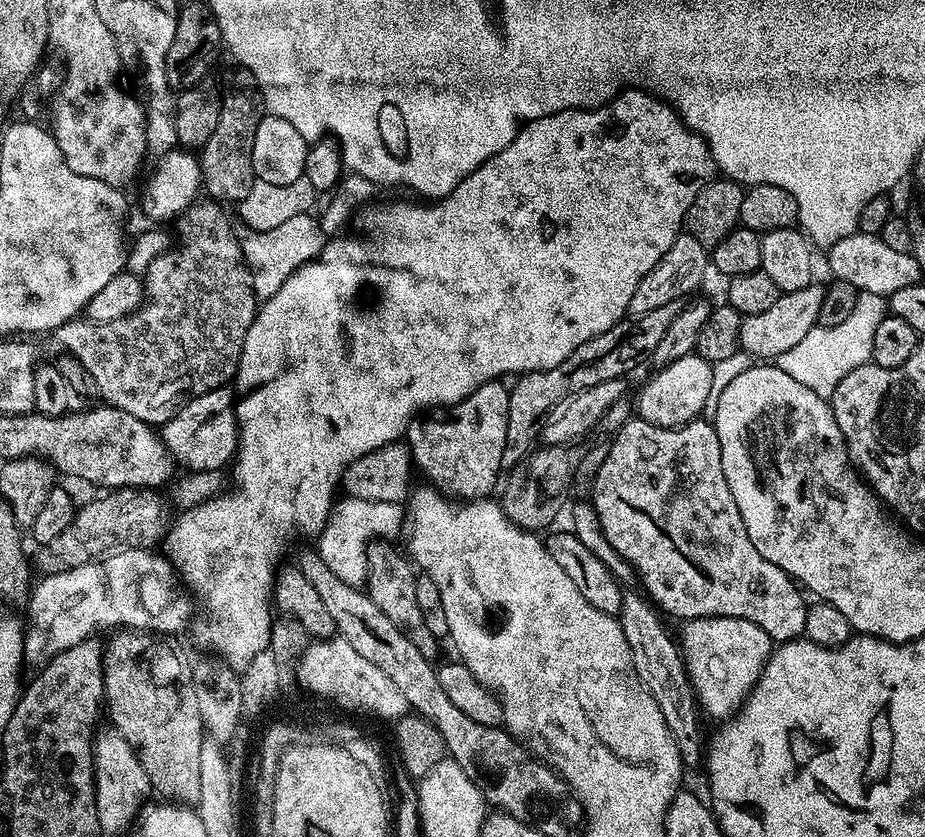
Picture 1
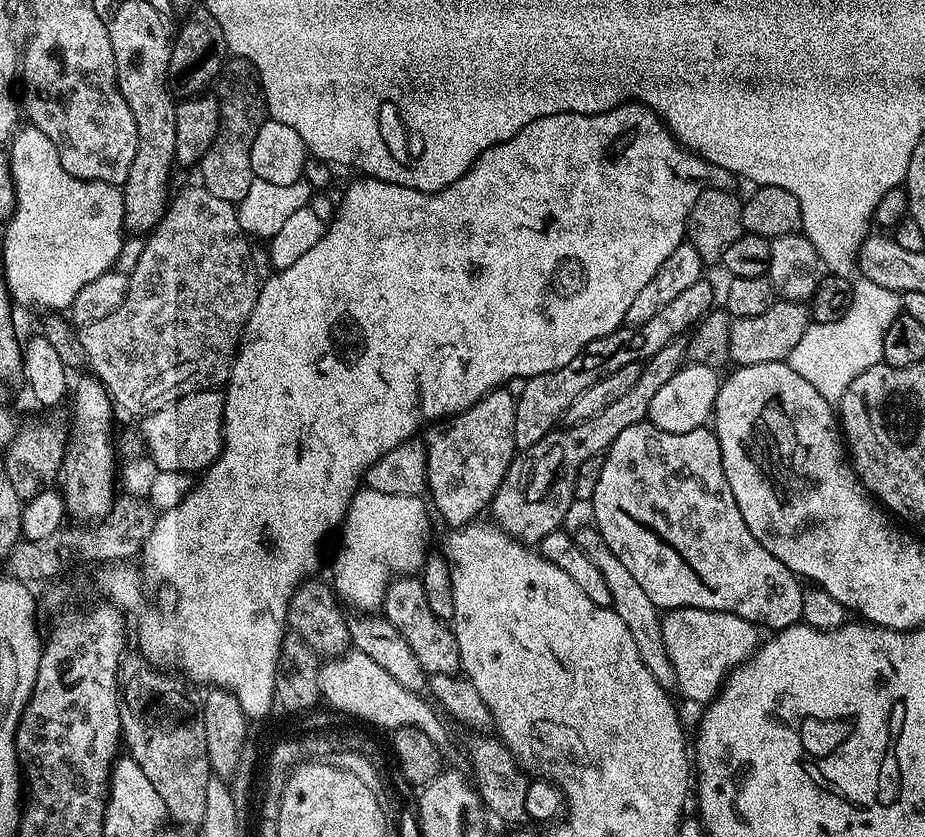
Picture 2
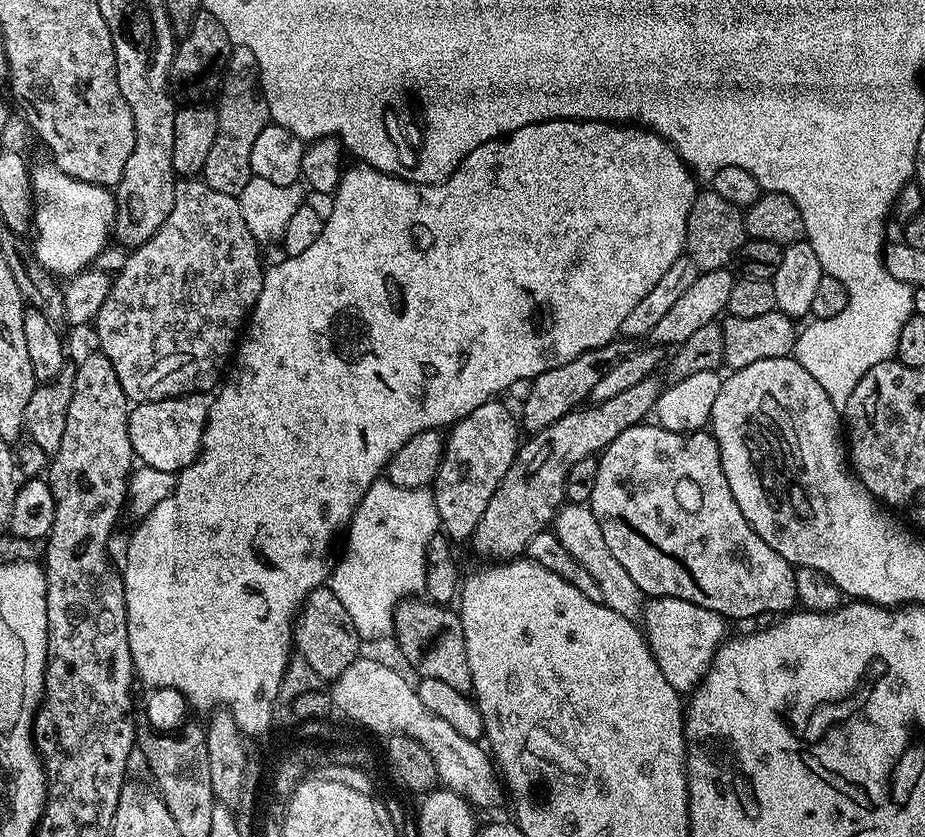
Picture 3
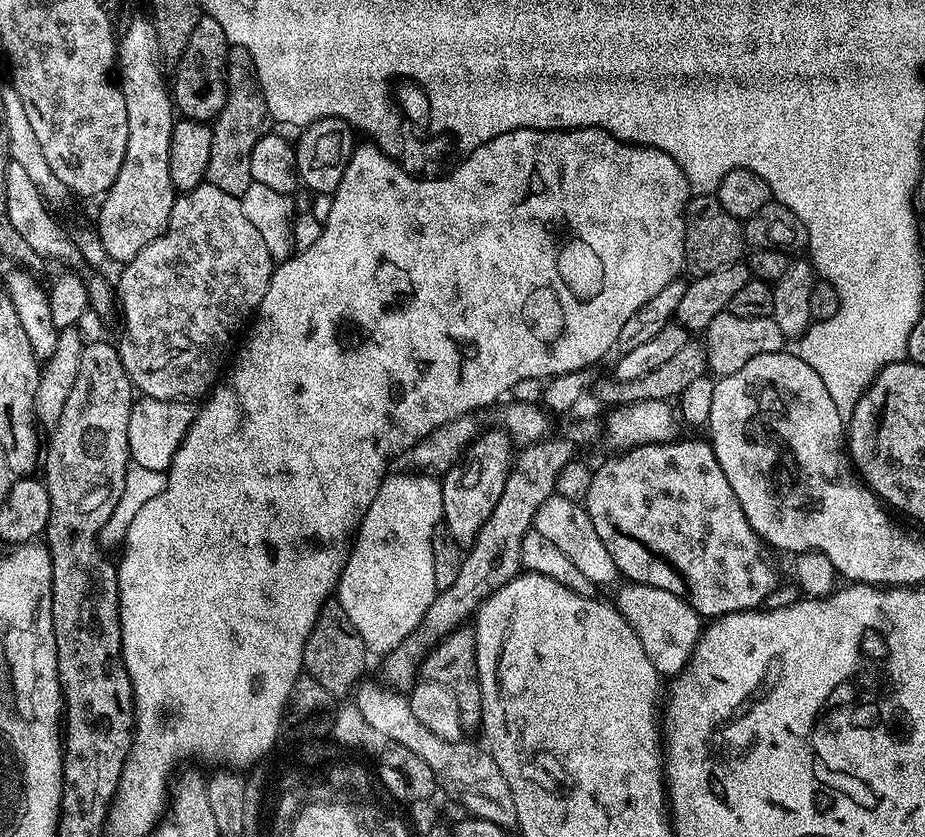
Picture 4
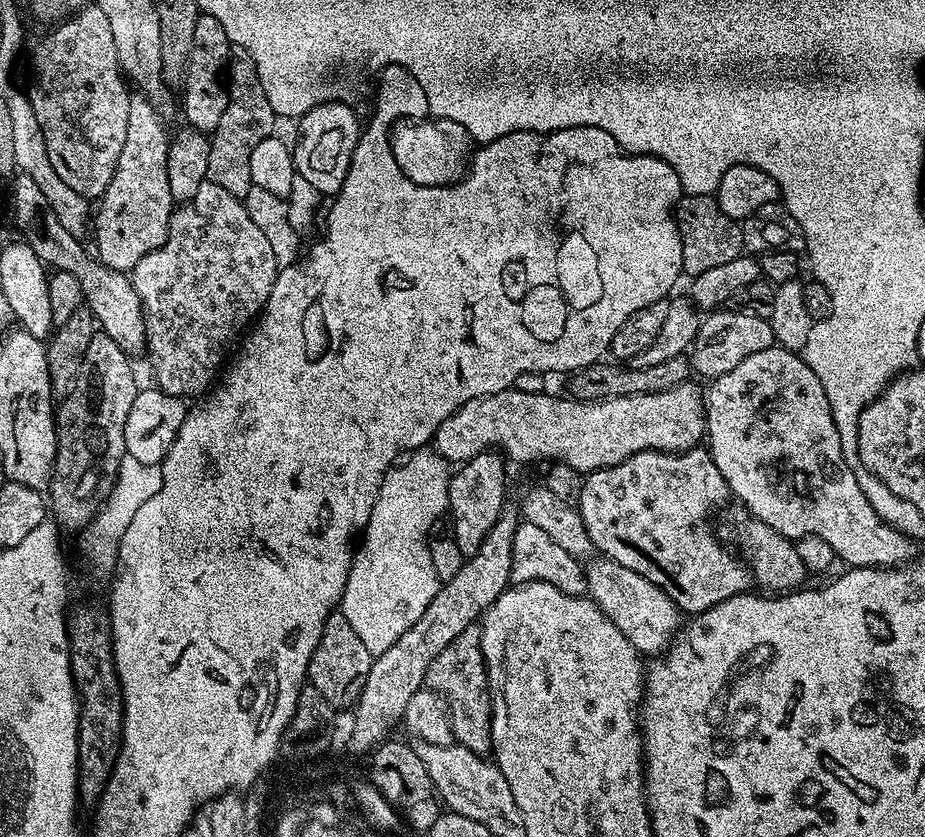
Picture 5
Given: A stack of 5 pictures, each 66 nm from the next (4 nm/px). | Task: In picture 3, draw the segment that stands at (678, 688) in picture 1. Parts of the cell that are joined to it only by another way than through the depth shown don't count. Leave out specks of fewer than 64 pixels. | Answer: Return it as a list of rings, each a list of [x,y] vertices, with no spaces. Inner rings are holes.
[[[565,503],[556,513],[554,531],[558,542],[562,542],[562,546],[566,546],[567,552],[594,577],[594,582],[598,582],[598,587],[602,590],[602,604],[605,604],[610,610],[622,614],[622,618],[633,622],[639,621],[646,597],[640,591],[638,582],[634,582],[634,578],[630,578],[630,574],[626,574],[622,562],[618,562],[618,558],[614,558],[614,553],[610,551],[606,537],[602,535],[602,529],[598,527],[598,518],[594,518],[591,507],[588,504]]]

